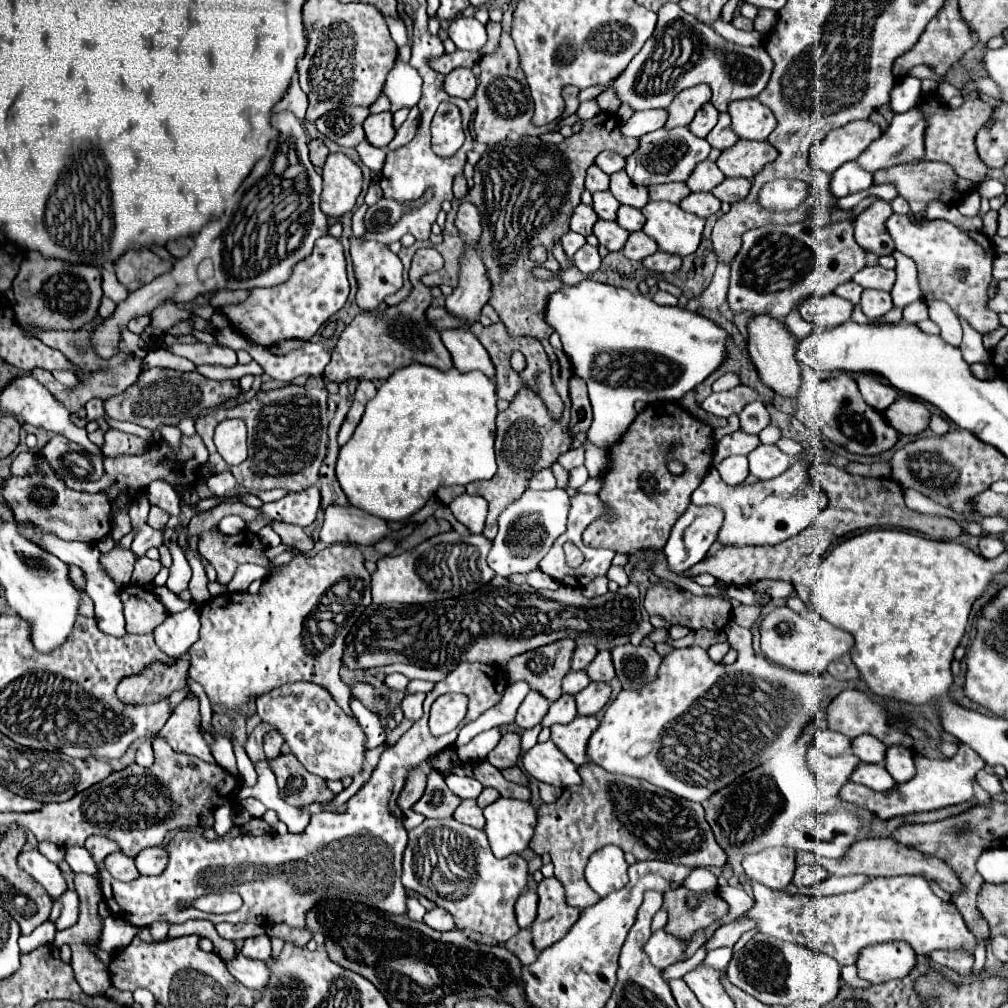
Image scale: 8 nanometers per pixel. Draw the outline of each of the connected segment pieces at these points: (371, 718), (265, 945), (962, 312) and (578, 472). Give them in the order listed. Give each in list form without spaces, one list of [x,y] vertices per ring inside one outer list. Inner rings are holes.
[[[351,699],[351,709],[355,711],[355,717],[359,723],[363,723],[363,731],[367,737],[367,747],[371,749],[373,745],[381,745],[385,743],[385,731],[381,727],[381,721],[377,715],[373,715],[367,707],[363,707],[361,701]]]
[[[267,935],[249,937],[249,939],[245,939],[241,953],[243,953],[245,957],[251,957],[251,959],[269,961],[269,959],[271,959],[271,941],[269,941]]]
[[[897,213],[887,219],[887,231],[895,241],[895,249],[917,263],[923,301],[929,303],[939,299],[949,303],[959,317],[969,321],[971,327],[983,335],[999,327],[999,317],[987,309],[995,249],[981,231],[963,231],[945,219],[923,219],[921,223],[913,223],[909,215]],[[957,269],[967,269],[965,277],[957,277]]]
[[[581,465],[581,467],[577,467],[577,469],[573,469],[573,471],[571,471],[569,487],[581,487],[587,479],[589,479],[589,473],[587,473],[587,469]]]

